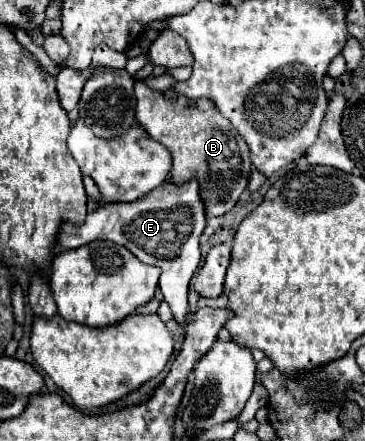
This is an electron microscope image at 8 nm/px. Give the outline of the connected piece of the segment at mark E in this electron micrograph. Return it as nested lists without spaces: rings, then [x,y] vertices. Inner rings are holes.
[[[189,180],[189,184],[181,186],[173,182],[163,182],[153,192],[137,198],[135,202],[101,204],[93,212],[87,212],[87,220],[81,226],[73,222],[63,222],[55,238],[55,248],[71,250],[85,246],[93,240],[109,240],[125,246],[141,262],[161,268],[159,288],[163,292],[163,300],[171,306],[173,318],[177,322],[185,322],[189,306],[187,286],[199,266],[199,236],[205,230],[205,222],[205,204],[201,204],[197,180]]]

